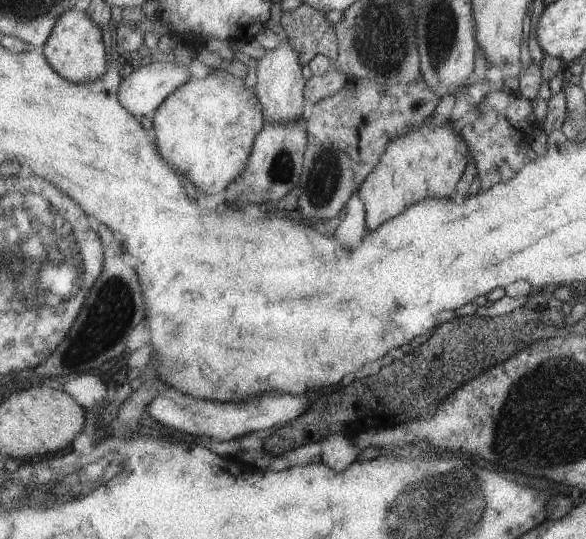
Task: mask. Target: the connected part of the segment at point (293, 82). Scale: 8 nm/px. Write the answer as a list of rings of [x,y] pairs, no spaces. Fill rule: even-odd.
[[[288,38],[258,60],[256,92],[265,108],[266,122],[293,122],[308,114],[309,103],[304,96],[307,80],[303,78],[303,65],[299,60],[299,52],[289,45]]]

